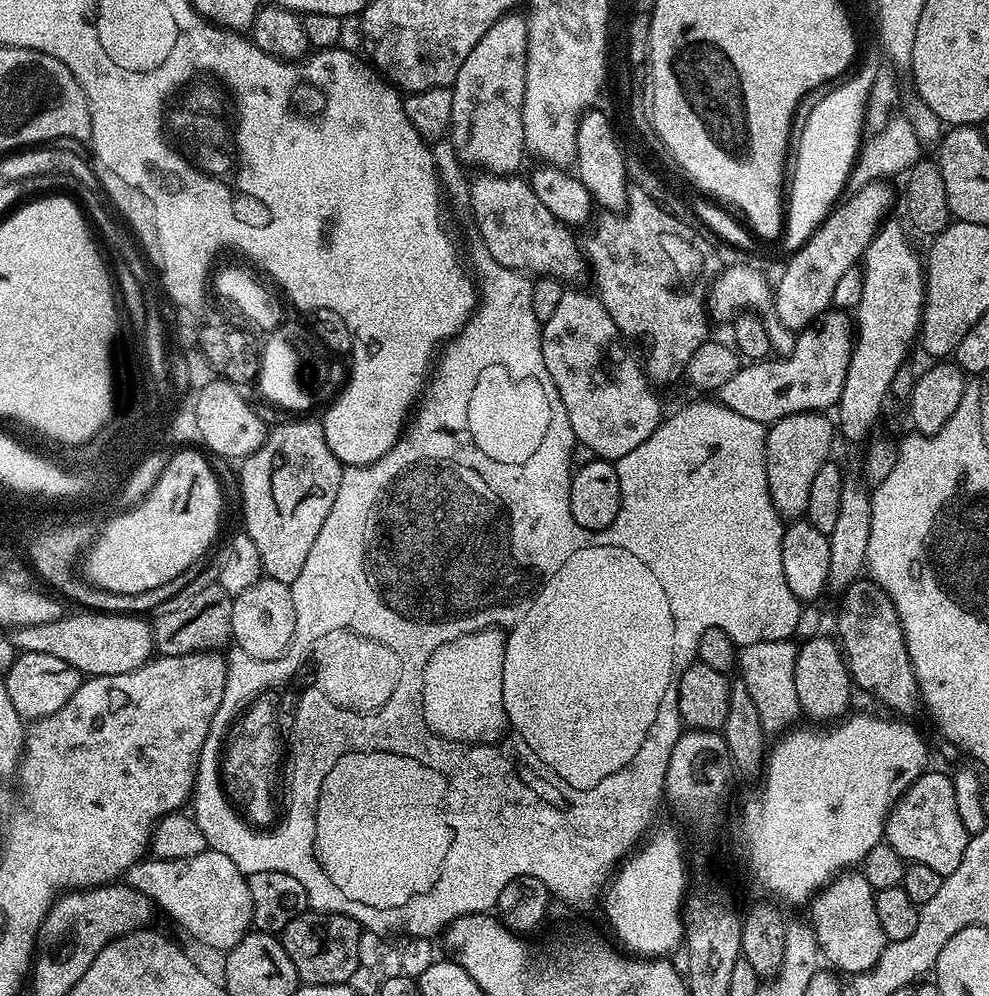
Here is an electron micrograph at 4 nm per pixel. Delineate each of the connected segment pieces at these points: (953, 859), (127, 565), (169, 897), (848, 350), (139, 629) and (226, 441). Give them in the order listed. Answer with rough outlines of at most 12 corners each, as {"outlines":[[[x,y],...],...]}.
{"outlines":[[[925,770],[893,806],[884,840],[945,877],[970,834],[952,776]],[[203,451],[169,459],[83,553],[118,595],[180,578],[215,542],[220,480]],[[221,851],[142,858],[124,882],[198,943],[253,925],[247,875]],[[854,324],[799,329],[789,356],[745,363],[719,403],[771,426],[840,403]],[[80,610],[11,629],[20,652],[54,654],[85,677],[153,659],[139,615]],[[214,379],[197,406],[203,447],[240,462],[264,420],[236,384]]]}

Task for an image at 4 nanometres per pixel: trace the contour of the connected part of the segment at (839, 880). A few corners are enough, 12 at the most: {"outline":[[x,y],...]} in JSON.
{"outline":[[841,873],[812,898],[812,935],[837,973],[882,958],[876,892]]}

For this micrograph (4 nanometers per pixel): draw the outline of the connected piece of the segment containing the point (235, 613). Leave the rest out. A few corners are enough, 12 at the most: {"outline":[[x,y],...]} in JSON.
{"outline":[[262,576],[233,597],[233,643],[277,662],[298,632],[291,585]]}

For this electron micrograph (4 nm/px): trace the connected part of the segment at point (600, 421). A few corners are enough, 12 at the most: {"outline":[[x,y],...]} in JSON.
{"outline":[[564,291],[540,330],[573,437],[623,461],[657,389],[599,295]]}

